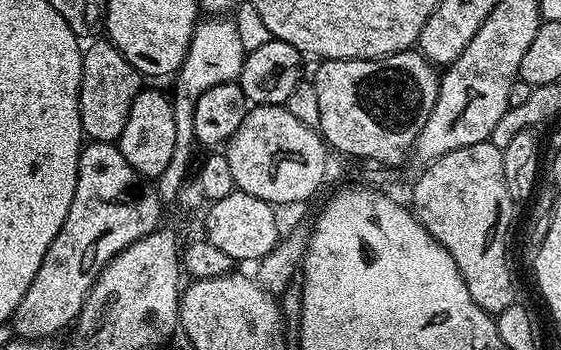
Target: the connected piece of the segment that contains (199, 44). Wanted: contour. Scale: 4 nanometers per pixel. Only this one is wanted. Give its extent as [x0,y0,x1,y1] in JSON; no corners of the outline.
[174,16,248,136]

